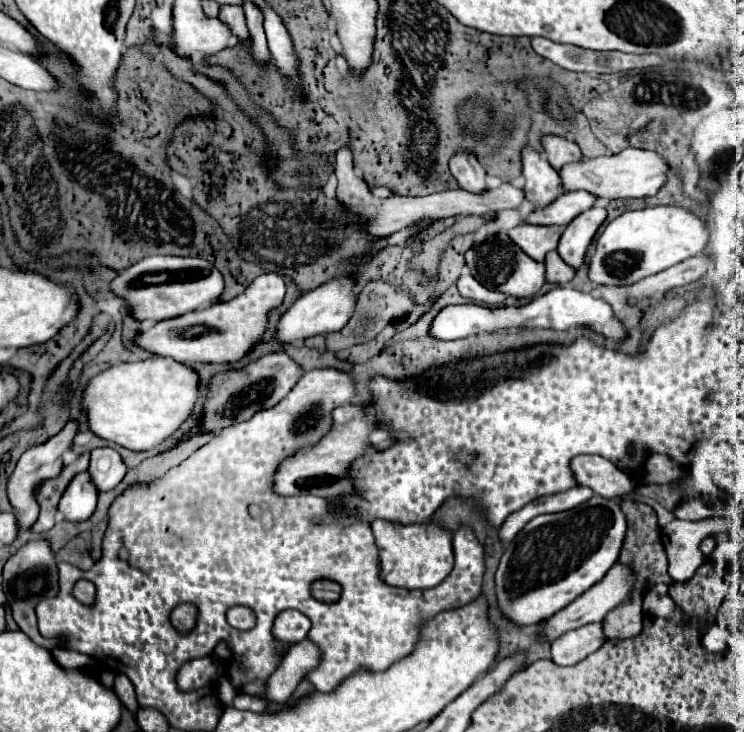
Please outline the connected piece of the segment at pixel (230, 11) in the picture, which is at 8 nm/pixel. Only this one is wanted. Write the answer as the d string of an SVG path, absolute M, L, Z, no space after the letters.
M222 6L218 18L230 28L230 32L232 32L240 42L248 40L248 28L246 28L246 22L244 22L244 10L242 10L242 8Z

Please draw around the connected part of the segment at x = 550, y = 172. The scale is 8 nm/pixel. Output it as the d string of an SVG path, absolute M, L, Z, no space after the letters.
M522 148L522 174L526 178L526 200L534 206L550 204L558 194L558 172L536 150Z

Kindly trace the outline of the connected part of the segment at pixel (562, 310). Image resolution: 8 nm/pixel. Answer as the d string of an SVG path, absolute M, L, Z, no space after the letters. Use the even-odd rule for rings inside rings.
M552 288L546 294L540 294L532 298L524 306L500 306L500 308L488 308L480 304L460 304L460 306L446 306L440 310L440 314L434 318L434 324L430 328L432 336L438 336L440 340L456 340L466 338L474 334L494 332L494 330L506 330L506 328L554 328L554 330L568 330L574 326L590 326L602 336L608 338L624 338L624 326L616 320L612 308L604 300L596 300L594 296L586 292L578 292L572 288Z

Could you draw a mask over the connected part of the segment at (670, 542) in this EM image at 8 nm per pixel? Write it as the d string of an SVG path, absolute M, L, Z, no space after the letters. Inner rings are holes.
M674 520L662 528L662 542L670 560L670 576L676 582L686 582L700 568L704 558L696 558L696 550L706 536L726 532L726 520L686 522Z

